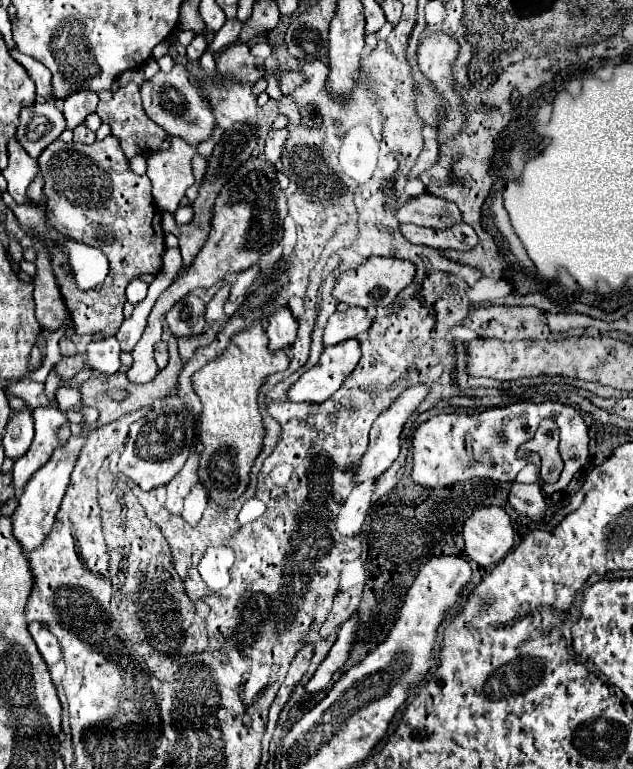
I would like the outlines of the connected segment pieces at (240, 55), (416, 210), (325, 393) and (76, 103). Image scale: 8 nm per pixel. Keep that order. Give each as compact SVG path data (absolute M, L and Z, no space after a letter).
M235 42L227 46L217 56L217 70L229 78L239 78L245 82L255 84L259 78L265 76L265 66L261 58L253 58L249 54L249 46L243 42Z
M421 194L417 198L411 198L407 204L403 204L395 218L399 222L411 222L423 228L433 230L447 230L461 222L461 212L455 204L437 198L433 194Z
M347 340L325 348L319 362L289 388L289 400L313 404L325 402L341 388L343 380L357 368L359 358L359 340Z
M77 90L71 92L65 100L63 100L63 114L67 120L67 128L73 130L75 126L79 126L87 114L95 112L95 106L99 102L97 92L91 90Z

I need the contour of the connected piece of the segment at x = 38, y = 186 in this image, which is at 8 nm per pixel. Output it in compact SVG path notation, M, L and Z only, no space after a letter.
M37 176L35 180L33 180L33 184L27 188L27 198L31 200L31 202L43 202L43 180L41 180L41 176Z

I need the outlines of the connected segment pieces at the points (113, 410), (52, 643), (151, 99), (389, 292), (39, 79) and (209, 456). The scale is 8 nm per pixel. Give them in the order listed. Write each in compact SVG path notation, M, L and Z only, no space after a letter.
M171 336L171 338L169 338L169 364L167 364L167 368L161 370L161 372L157 374L157 378L151 380L149 384L139 384L139 386L137 386L137 384L131 384L131 382L127 380L125 373L120 372L111 374L109 380L107 380L107 384L101 382L101 380L97 380L95 376L91 376L87 382L83 382L81 394L83 394L84 406L92 406L99 410L99 420L95 422L95 428L113 422L113 420L117 420L119 416L123 416L123 414L127 414L127 412L133 412L133 410L151 406L155 400L163 400L163 398L171 396L171 394L175 394L175 388L177 388L177 384L179 384L177 378L179 378L183 366L185 366L185 364L183 364L183 360L181 360L181 356L179 356L179 352L177 352L177 338Z
M31 622L29 624L29 634L35 640L35 644L37 644L37 648L39 648L41 656L43 656L43 660L47 664L55 664L55 662L61 660L59 642L57 642L57 638L49 630L45 630L39 622Z
M175 64L169 74L159 72L151 80L145 80L141 84L141 98L143 98L145 114L155 124L159 124L169 136L179 136L189 146L197 146L203 140L207 140L217 126L217 120L213 116L209 102L201 98L199 88L195 84L191 84L187 68L181 64Z
M371 256L365 264L361 264L357 270L343 272L335 284L333 296L349 306L361 306L361 308L375 308L375 306L389 306L395 302L397 294L407 288L415 278L415 266L409 260L397 260L397 258L379 258Z
M13 50L11 56L13 56L21 66L25 66L27 74L31 76L31 80L33 80L35 86L37 86L37 94L39 94L39 96L45 96L45 98L49 98L49 100L55 100L53 84L51 84L51 72L49 72L41 62L37 62L35 58L31 58L31 56L27 56L27 54L21 54L19 50Z
M255 324L255 326L247 328L245 332L237 334L237 338L233 338L229 348L219 358L215 358L215 362L209 362L193 376L193 388L199 394L201 404L203 404L201 444L205 450L201 454L199 480L207 488L207 498L221 508L229 508L233 504L233 500L237 500L249 486L249 472L253 468L255 458L263 450L263 438L267 434L261 412L259 412L259 404L257 404L259 388L265 384L265 380L271 374L283 372L283 370L287 370L287 366L289 366L289 358L285 356L285 352L269 352L265 330L261 328L261 324Z

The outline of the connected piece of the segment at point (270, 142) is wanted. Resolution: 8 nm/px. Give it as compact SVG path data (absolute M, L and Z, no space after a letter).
M281 128L281 130L271 130L267 134L267 140L265 140L265 158L275 162L281 158L281 152L285 148L285 142L289 138L289 130L287 128Z

